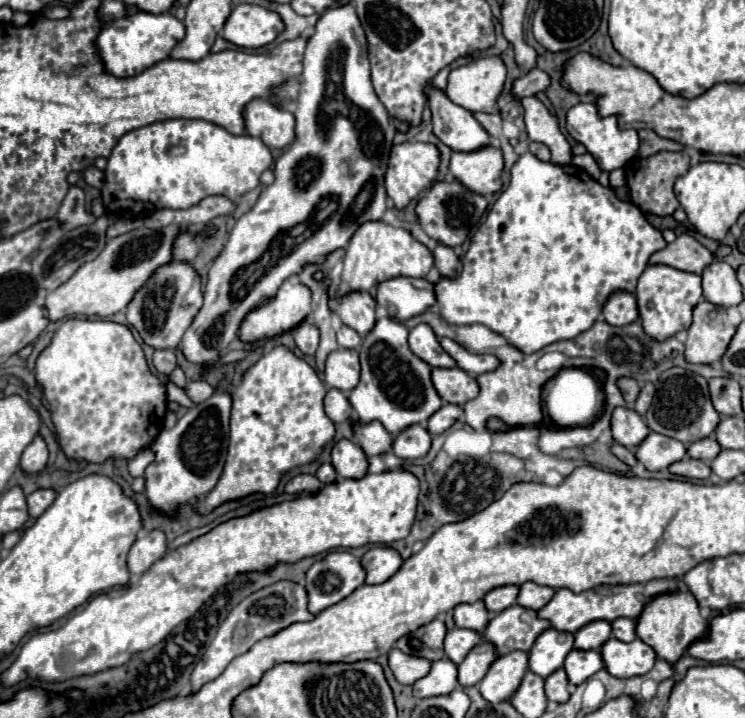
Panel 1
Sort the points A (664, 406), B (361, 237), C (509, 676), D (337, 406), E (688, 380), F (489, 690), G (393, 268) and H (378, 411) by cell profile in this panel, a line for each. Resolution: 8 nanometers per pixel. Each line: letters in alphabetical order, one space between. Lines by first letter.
A E
B G
C F
D
H

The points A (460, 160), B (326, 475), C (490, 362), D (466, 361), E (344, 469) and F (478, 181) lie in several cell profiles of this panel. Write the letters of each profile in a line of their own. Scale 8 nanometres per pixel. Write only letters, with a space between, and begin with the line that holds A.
A F
B
C D
E

